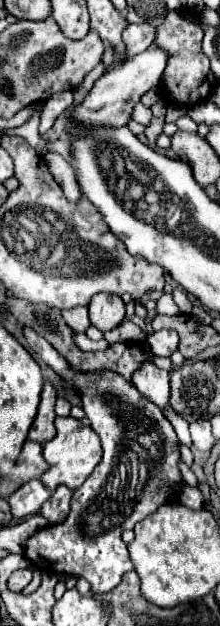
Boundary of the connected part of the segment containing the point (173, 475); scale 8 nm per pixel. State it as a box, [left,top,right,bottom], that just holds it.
[24,327,204,593]

